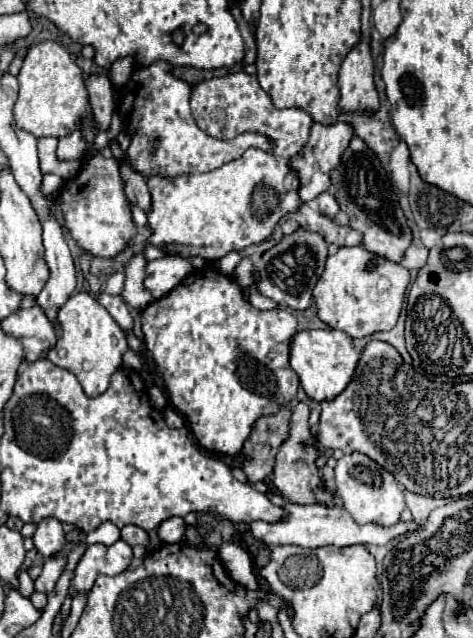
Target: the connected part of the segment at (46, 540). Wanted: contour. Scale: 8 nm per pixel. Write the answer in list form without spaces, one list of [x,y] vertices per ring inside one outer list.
[[[46,517],[36,525],[36,533],[32,535],[32,539],[34,539],[34,547],[44,557],[56,555],[58,551],[62,551],[64,543],[66,543],[62,523],[58,519],[52,519],[52,517]]]

